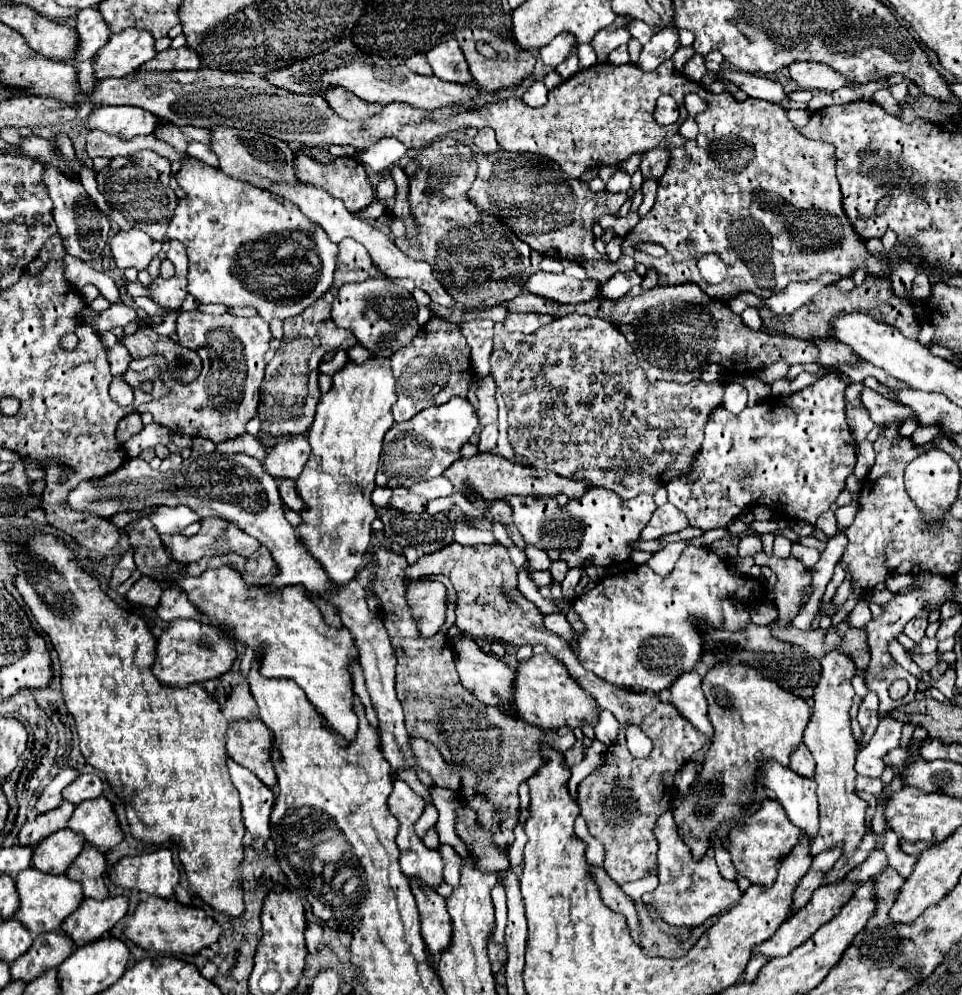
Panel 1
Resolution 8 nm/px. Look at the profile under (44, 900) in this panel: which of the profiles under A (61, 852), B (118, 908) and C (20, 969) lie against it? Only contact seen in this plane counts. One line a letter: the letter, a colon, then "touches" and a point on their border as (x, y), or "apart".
A: touches (45, 872)
B: touches (70, 913)
C: touches (46, 932)

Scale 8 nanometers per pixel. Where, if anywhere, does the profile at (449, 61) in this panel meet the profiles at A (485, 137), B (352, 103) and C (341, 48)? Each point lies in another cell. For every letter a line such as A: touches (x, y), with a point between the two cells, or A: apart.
A: apart
B: apart
C: touches (451, 81)

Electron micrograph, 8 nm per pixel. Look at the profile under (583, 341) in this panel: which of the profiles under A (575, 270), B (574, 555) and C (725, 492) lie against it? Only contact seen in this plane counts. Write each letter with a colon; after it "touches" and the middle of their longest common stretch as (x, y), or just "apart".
A: apart
B: touches (619, 495)
C: touches (699, 449)

